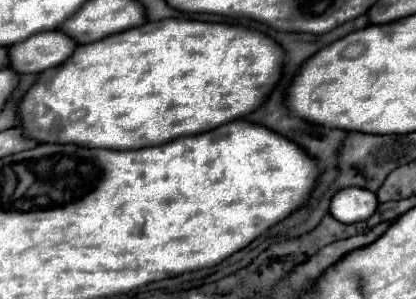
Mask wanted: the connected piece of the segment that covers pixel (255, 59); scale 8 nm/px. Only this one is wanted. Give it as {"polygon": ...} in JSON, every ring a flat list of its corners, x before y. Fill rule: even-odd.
{"polygon":[[167,18,159,22,145,22,137,28,107,36,103,40,97,40,93,44,83,44,77,46,77,52,65,60,65,64,59,64,57,68,41,72,37,82,25,92,23,100,19,102,19,122,21,122,21,132,29,140,37,140,37,144,81,144,85,148,113,148,113,150,137,150,137,148,147,148,147,146,157,146,157,144,167,144,169,140,181,138,181,136,191,136,191,134,201,134,209,132,221,124,239,120,251,112,255,112,267,94,273,90,277,80,281,78,281,68,283,68,283,50,281,46,255,30,243,28,243,26,233,26,233,24,211,24,211,22,199,22,199,20,181,20,181,18]]}

